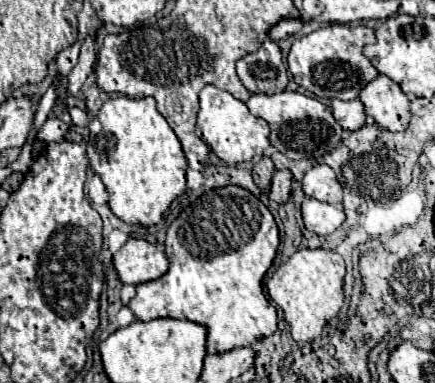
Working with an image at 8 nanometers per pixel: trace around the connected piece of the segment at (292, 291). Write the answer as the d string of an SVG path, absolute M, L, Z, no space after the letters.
M301 249L281 263L271 277L265 279L271 301L283 309L285 321L291 327L291 335L299 343L313 341L323 325L335 317L343 305L343 275L345 261L335 251L325 249Z

